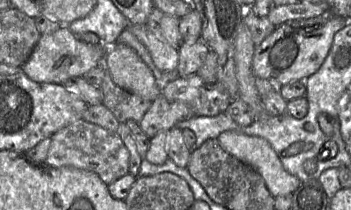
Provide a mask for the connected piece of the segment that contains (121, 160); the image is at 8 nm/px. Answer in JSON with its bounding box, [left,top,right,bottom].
[44,119,129,185]

